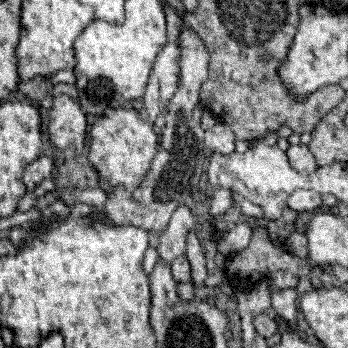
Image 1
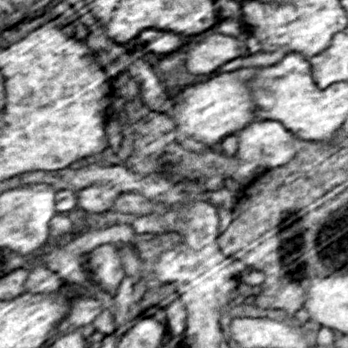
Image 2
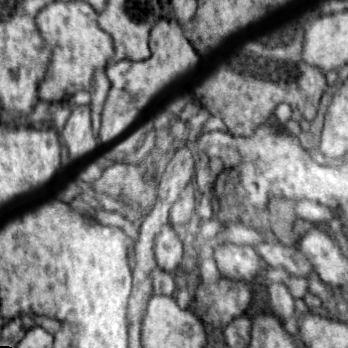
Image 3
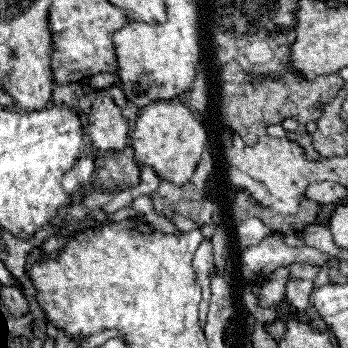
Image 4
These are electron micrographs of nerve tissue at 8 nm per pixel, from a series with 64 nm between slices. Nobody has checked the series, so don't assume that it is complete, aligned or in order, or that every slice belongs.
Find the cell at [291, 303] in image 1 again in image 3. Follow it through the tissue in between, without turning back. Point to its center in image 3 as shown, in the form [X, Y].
[284, 303]

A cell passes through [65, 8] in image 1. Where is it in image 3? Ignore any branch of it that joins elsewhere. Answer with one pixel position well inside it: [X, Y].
[81, 45]

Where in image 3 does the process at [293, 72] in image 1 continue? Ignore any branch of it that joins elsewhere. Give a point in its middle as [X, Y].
[332, 40]

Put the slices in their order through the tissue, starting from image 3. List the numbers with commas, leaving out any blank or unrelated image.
3, 2, 4, 1

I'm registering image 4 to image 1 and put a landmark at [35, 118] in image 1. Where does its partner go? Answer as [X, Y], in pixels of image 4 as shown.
[75, 124]

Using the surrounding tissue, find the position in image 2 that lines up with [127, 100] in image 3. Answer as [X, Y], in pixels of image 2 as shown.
[263, 87]

